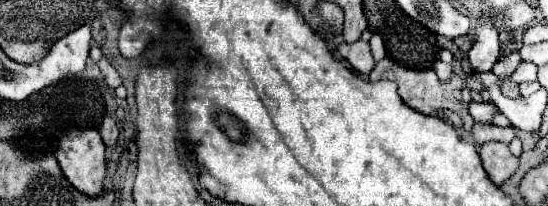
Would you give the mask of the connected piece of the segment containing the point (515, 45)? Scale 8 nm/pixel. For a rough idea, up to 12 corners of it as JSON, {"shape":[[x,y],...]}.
{"shape":[[524,30],[499,33],[501,50],[518,51],[523,46]]}

